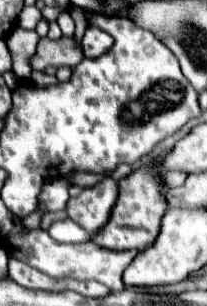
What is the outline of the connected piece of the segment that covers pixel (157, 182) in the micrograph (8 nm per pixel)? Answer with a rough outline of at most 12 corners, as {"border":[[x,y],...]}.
{"border":[[161,157],[119,181],[93,243],[145,249],[167,211]]}

